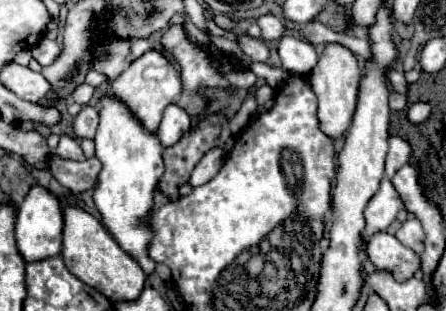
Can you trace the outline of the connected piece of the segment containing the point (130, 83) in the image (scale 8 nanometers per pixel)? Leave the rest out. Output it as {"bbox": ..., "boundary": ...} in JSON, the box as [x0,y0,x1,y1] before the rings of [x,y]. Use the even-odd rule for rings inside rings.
{"bbox":[109,51,181,133],"boundary":[[[147,51],[143,57],[133,61],[125,73],[121,73],[111,85],[109,93],[117,97],[119,101],[125,101],[125,107],[141,121],[145,131],[155,133],[159,129],[163,111],[167,105],[175,103],[181,95],[181,81],[177,69],[171,65],[171,61],[161,51]]]}

